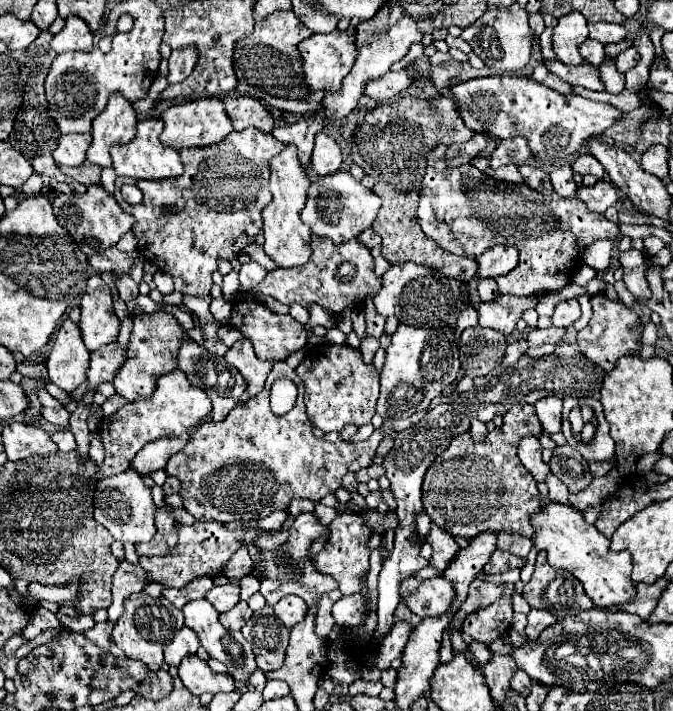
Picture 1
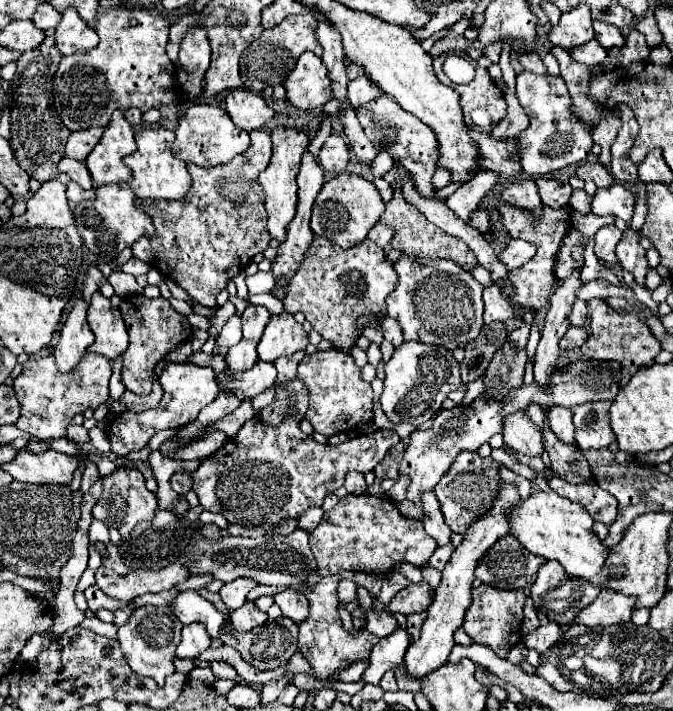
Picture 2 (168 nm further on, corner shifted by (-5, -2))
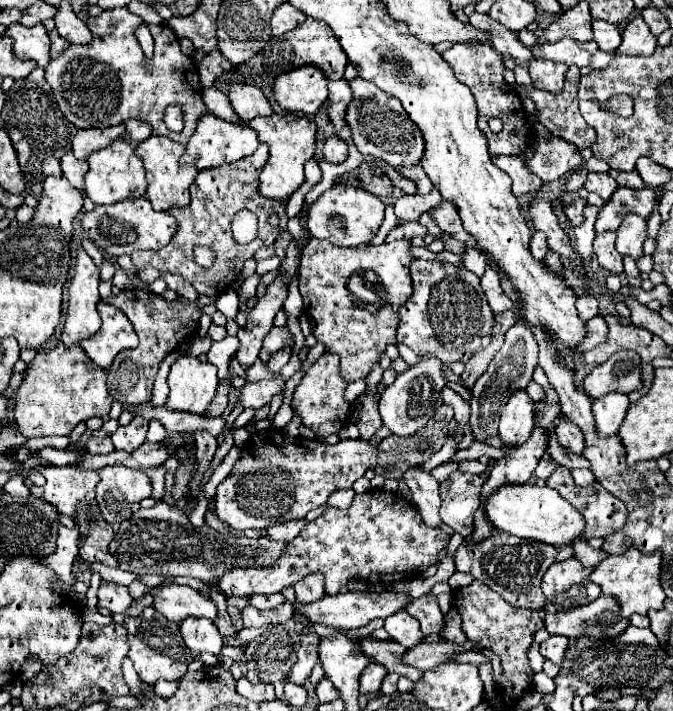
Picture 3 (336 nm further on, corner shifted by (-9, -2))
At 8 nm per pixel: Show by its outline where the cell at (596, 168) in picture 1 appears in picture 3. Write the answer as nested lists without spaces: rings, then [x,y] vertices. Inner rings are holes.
[[[589,173],[583,185],[587,191],[597,193],[603,201],[609,201],[617,189],[617,181],[609,173]]]

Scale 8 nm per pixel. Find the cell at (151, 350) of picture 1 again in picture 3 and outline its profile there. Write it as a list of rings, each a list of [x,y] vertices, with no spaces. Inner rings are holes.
[[[123,289],[119,295],[109,295],[105,301],[121,309],[129,321],[135,327],[135,333],[139,337],[139,345],[129,351],[121,351],[107,373],[107,389],[113,397],[113,401],[119,401],[121,405],[139,405],[151,399],[153,391],[153,379],[159,371],[159,363],[177,349],[179,343],[189,339],[191,335],[195,337],[199,329],[199,317],[204,306],[213,304],[217,296],[207,297],[200,295],[193,303],[179,303],[179,301],[165,301],[163,297],[157,297],[147,291],[133,291],[133,289]]]

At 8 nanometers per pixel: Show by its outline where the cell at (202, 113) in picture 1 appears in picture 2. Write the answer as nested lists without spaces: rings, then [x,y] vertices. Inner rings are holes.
[[[193,103],[191,107],[187,107],[187,111],[179,117],[175,135],[177,139],[173,143],[173,155],[185,163],[195,163],[201,167],[227,163],[249,147],[247,131],[237,129],[231,117],[221,107],[209,103]]]

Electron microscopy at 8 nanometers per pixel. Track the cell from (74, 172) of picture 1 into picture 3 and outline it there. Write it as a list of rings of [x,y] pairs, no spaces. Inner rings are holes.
[[[69,151],[69,153],[65,153],[65,155],[61,157],[61,169],[63,169],[63,175],[69,179],[71,185],[83,189],[83,175],[85,175],[89,169],[87,161],[75,159],[75,157],[71,155],[71,151]]]

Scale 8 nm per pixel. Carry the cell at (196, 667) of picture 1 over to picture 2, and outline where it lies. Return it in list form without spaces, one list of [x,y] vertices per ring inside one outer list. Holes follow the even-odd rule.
[[[195,667],[195,669],[191,669],[189,677],[191,677],[191,679],[197,679],[197,681],[201,681],[201,683],[203,683],[203,685],[207,685],[207,687],[211,687],[211,685],[217,681],[217,677],[213,675],[213,671],[211,671],[209,667],[205,667],[205,669],[201,669],[201,667]]]

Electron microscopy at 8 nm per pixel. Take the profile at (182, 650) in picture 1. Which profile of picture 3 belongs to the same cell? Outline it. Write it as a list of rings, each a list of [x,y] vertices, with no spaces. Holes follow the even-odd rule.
[[[187,617],[183,619],[183,623],[179,623],[179,629],[181,629],[181,637],[185,645],[193,653],[207,651],[211,655],[219,655],[223,647],[223,639],[213,621],[203,619],[203,617]]]

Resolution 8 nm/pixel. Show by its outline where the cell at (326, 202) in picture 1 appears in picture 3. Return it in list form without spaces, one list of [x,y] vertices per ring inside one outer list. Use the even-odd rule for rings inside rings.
[[[335,185],[321,193],[321,197],[309,207],[307,227],[315,239],[327,239],[337,247],[359,247],[367,245],[377,235],[383,223],[383,213],[385,203],[379,197],[351,185]]]

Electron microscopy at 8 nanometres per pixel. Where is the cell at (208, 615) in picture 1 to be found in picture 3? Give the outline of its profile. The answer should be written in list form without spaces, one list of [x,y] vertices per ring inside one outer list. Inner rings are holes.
[[[161,585],[153,587],[153,607],[169,621],[181,623],[185,617],[217,617],[217,607],[211,599],[187,585]]]

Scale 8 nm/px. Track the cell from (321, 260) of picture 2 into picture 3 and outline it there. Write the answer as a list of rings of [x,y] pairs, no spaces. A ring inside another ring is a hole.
[[[311,239],[303,249],[299,273],[299,291],[305,303],[303,309],[315,321],[315,339],[323,343],[329,353],[339,355],[339,373],[347,383],[365,379],[371,367],[379,363],[379,355],[385,347],[397,345],[399,307],[403,307],[411,295],[409,265],[413,255],[409,249],[409,239],[355,249],[343,249],[327,241]],[[367,273],[375,273],[377,281],[369,281]]]

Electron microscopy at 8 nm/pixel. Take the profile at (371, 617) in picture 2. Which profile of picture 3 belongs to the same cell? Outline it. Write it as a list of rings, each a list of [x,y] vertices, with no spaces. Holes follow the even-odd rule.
[[[405,609],[397,611],[395,615],[389,615],[385,619],[385,629],[405,649],[415,647],[415,645],[419,645],[425,639],[425,635],[419,629],[419,621],[415,617],[411,617]]]

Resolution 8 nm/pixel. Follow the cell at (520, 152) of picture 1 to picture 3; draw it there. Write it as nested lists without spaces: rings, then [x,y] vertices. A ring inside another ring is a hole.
[[[441,201],[437,207],[429,209],[429,215],[433,217],[433,221],[437,223],[437,227],[443,233],[449,233],[451,237],[459,239],[461,243],[467,243],[471,239],[471,235],[465,233],[463,225],[461,225],[461,219],[459,219],[459,213],[457,213],[455,205],[451,205],[447,201]]]

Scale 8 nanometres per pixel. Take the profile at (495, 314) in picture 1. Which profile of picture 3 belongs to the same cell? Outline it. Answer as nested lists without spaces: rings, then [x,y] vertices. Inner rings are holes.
[[[491,265],[485,267],[485,273],[483,273],[483,277],[481,277],[481,287],[483,287],[483,293],[485,293],[485,297],[487,297],[487,301],[489,301],[489,305],[491,305],[491,309],[493,309],[495,315],[501,313],[501,311],[513,309],[513,303],[511,303],[511,299],[507,299],[507,295],[503,293],[499,275],[497,275],[497,271],[495,271]]]

